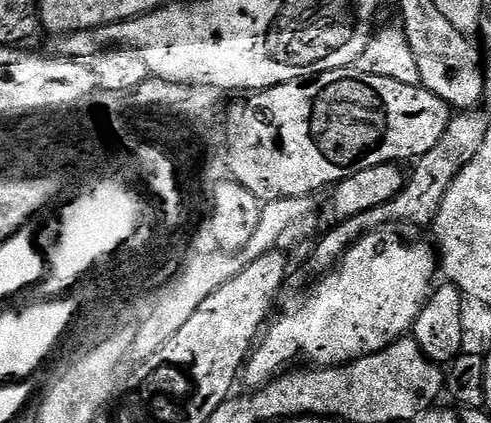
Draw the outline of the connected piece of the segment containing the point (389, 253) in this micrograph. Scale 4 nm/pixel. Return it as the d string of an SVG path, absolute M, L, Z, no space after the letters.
M376 231L356 241L343 254L334 269L322 279L316 280L319 282L316 283L315 290L292 313L285 314L271 330L268 328L262 334L257 348L246 362L246 376L248 373L253 380L259 381L255 383L267 383L280 376L290 366L287 364L298 357L304 357L311 364L308 366L320 369L350 365L353 361L372 357L374 353L390 348L414 330L415 322L419 320L419 316L427 308L427 302L433 296L437 253L432 246L430 249L427 245L406 245L403 241L390 241L389 238L382 237L383 235Z

